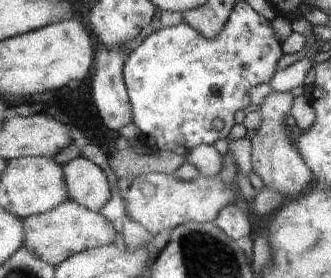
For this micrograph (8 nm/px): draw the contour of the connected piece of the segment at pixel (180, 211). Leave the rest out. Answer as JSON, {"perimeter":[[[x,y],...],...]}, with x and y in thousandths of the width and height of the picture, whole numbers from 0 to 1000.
{"perimeter":[[[450,622],[402,644],[399,665],[369,698],[381,773],[426,802],[453,838],[489,838],[541,809],[589,799],[644,799],[671,752],[713,730],[713,687],[668,651],[662,633],[598,629],[577,651],[550,651],[532,629]]]}

